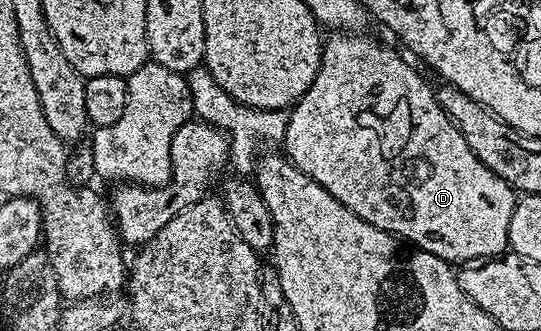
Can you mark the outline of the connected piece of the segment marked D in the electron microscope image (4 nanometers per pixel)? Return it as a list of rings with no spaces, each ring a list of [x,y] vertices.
[[[333,33],[324,40],[321,49],[321,64],[317,70],[315,81],[303,93],[296,103],[292,104],[288,112],[286,137],[283,151],[290,163],[297,166],[307,177],[319,181],[331,197],[335,197],[351,213],[355,213],[363,221],[375,225],[384,231],[390,231],[398,239],[423,249],[427,253],[435,253],[435,257],[444,259],[450,265],[469,265],[474,261],[484,261],[506,254],[509,246],[509,230],[511,229],[511,213],[515,209],[519,195],[503,177],[499,177],[467,145],[463,133],[459,133],[451,117],[439,105],[437,91],[429,88],[429,83],[400,55],[389,47],[384,47],[377,39],[368,39],[365,33]]]

